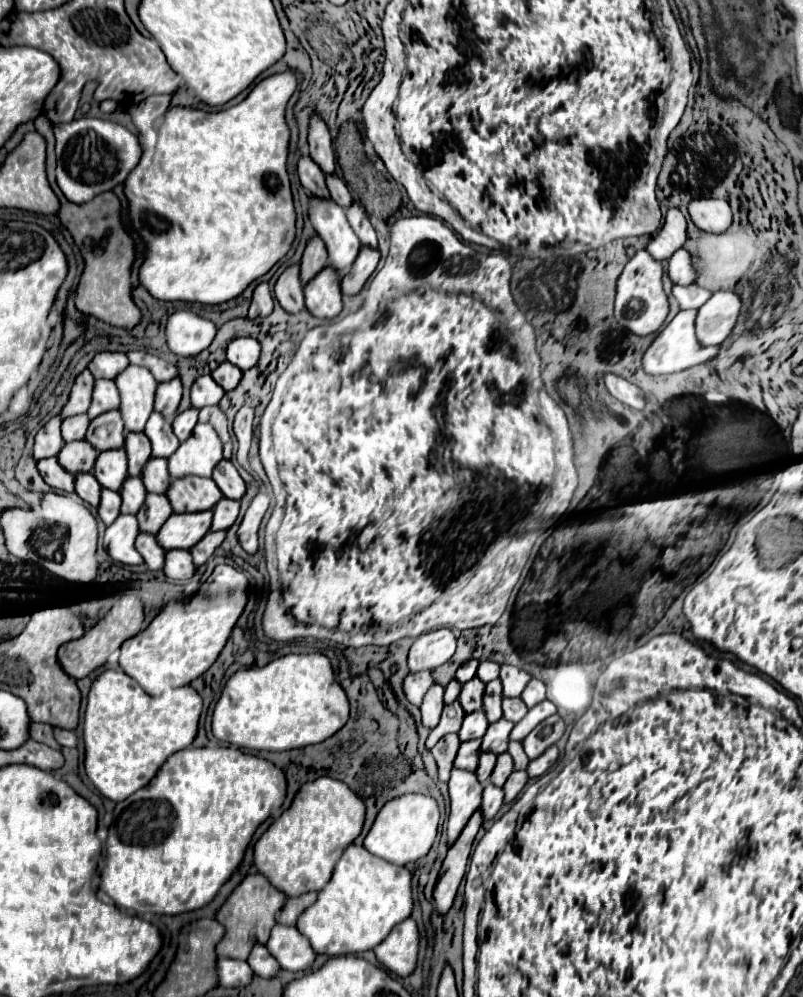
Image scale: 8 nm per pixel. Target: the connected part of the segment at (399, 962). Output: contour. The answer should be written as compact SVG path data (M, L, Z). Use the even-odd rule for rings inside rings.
M412 918L406 922L400 922L392 932L386 942L378 944L374 948L378 960L396 976L406 978L414 972L416 962L418 962L418 926Z

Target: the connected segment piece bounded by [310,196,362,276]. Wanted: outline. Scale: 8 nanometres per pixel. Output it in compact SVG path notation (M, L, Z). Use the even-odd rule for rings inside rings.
M310 196L310 222L326 244L330 266L344 276L362 246L348 224L346 212L332 200L318 200Z

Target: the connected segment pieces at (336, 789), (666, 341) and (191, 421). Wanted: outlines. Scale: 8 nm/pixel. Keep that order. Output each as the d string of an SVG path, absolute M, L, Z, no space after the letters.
M318 778L316 782L308 782L296 794L292 806L284 810L284 814L268 828L268 832L256 842L256 866L260 874L270 878L276 888L282 888L284 894L300 896L306 892L320 892L332 878L334 866L340 860L342 852L360 836L366 820L366 806L362 798L358 798L344 782L334 778Z
M684 310L684 312L678 312L674 316L674 320L658 334L658 338L652 342L652 346L646 350L644 354L644 370L648 374L670 374L670 372L682 372L682 370L688 370L692 366L698 366L698 364L704 364L708 360L712 360L720 346L702 346L698 340L696 340L696 334L694 334L694 318L696 318L696 312L694 310Z
M190 408L190 410L186 410L186 412L180 412L180 414L174 418L172 428L174 428L174 434L178 436L180 442L184 442L184 440L190 436L190 432L192 432L194 426L196 426L196 422L198 422L198 408Z

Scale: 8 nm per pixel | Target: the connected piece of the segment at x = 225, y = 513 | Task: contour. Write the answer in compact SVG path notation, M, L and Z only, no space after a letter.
M224 498L222 502L218 502L218 506L214 506L214 522L212 522L212 530L228 530L240 512L240 504L236 500L228 500Z

